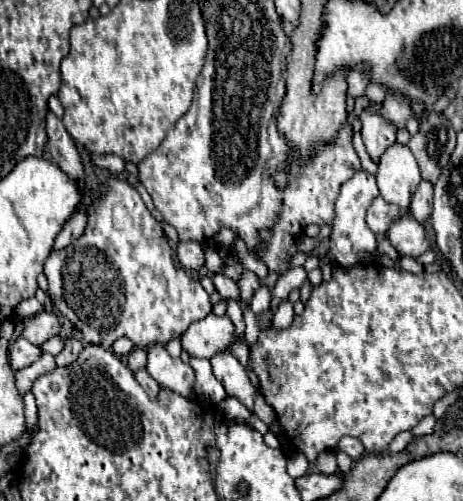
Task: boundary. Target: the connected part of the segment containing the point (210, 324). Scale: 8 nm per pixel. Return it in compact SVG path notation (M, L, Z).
M207 314L205 318L193 322L181 336L183 350L197 358L211 358L217 352L229 350L235 340L235 324L231 318Z

